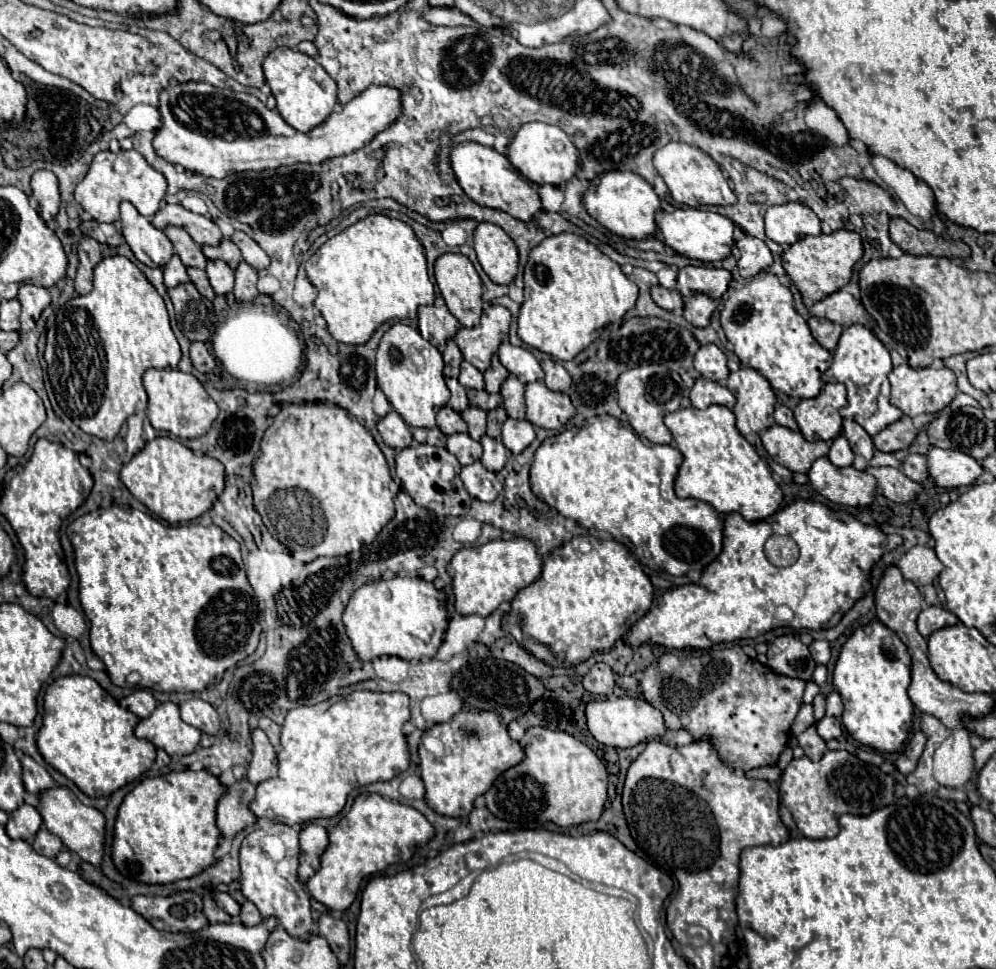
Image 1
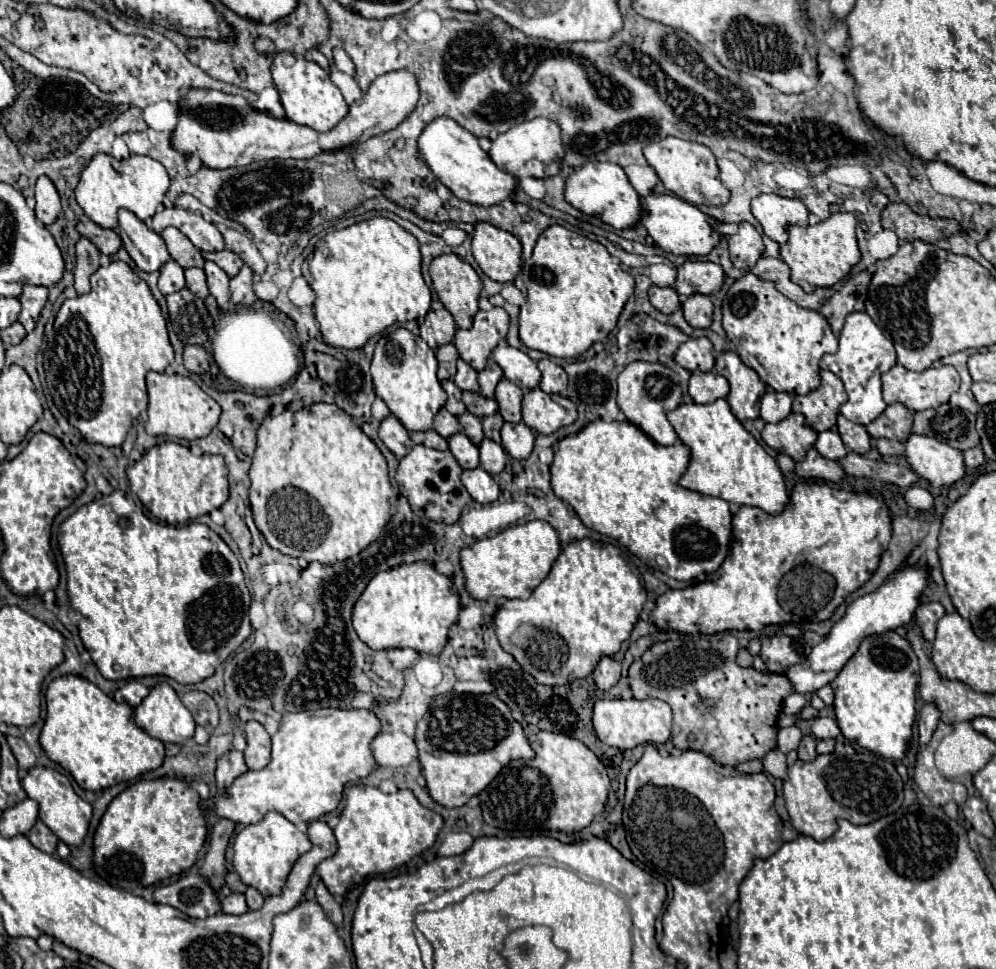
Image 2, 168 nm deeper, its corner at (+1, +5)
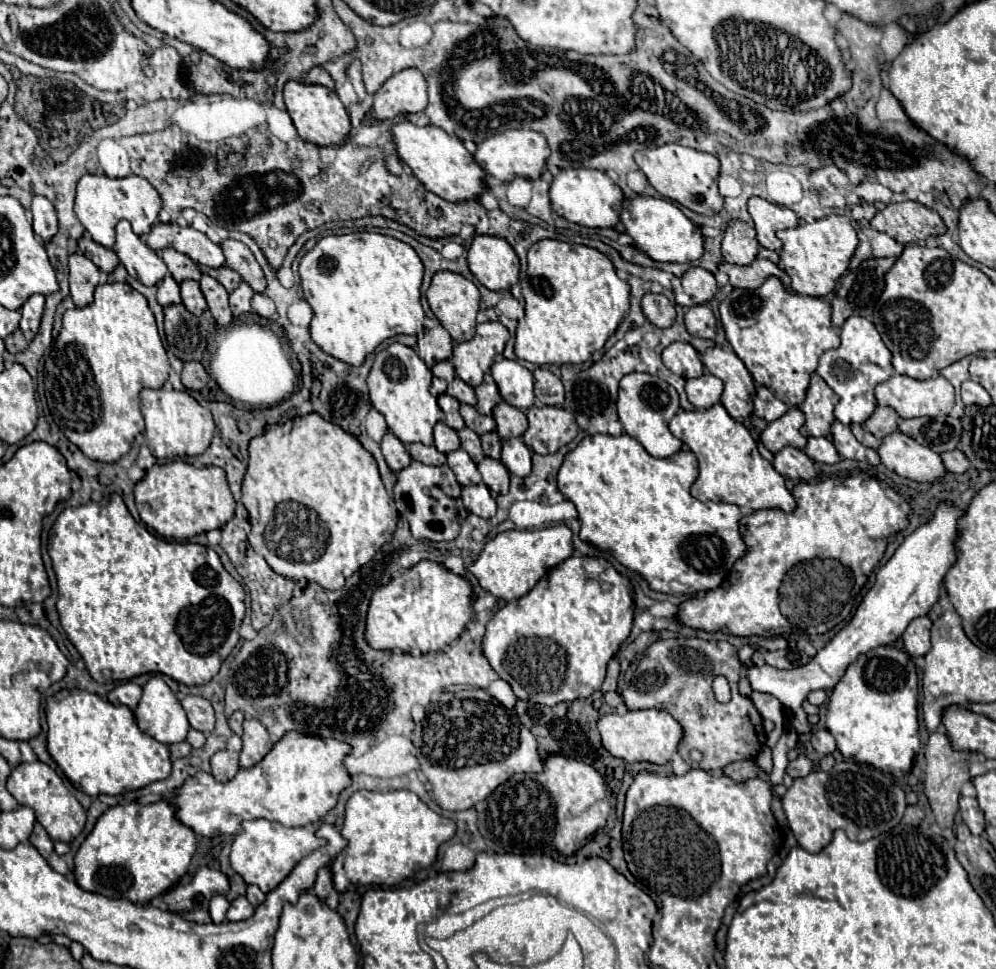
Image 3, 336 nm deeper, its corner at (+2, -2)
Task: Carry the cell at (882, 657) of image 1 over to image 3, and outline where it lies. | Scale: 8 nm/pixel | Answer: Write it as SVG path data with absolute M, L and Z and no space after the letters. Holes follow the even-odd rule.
M875 647L859 655L843 673L827 703L827 729L845 759L869 763L893 777L909 775L919 741L917 671L911 657L895 647Z

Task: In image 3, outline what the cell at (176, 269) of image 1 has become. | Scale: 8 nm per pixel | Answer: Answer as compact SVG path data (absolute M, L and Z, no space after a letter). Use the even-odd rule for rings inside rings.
M165 275L165 279L157 285L157 301L159 305L167 307L173 303L181 303L181 293L179 293L179 285L171 275Z

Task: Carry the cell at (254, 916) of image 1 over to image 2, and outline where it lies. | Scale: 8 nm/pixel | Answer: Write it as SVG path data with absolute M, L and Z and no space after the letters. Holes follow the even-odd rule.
M248 888L248 890L244 892L244 896L246 896L248 910L258 910L258 908L262 908L262 904L264 904L264 896L262 896L256 888Z

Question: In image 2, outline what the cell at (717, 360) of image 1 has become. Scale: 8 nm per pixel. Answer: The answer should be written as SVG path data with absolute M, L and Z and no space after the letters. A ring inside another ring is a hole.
M702 336L680 344L680 348L674 354L674 360L690 372L710 372L714 368L716 354L712 342L706 336Z

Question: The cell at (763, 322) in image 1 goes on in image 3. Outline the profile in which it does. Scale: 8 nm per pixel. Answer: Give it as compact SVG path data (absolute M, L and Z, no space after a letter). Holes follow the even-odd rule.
M769 277L757 289L733 289L719 305L721 323L733 351L741 357L755 383L773 391L787 407L799 407L805 401L811 373L817 369L821 353L837 347L839 333L831 325L831 305L823 297L785 291L781 279Z

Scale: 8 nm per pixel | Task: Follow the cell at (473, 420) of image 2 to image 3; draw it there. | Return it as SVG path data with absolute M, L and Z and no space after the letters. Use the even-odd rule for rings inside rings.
M463 427L459 431L459 439L461 439L461 449L465 449L475 463L481 463L481 459L485 459L479 435L475 431L471 431L469 427Z

